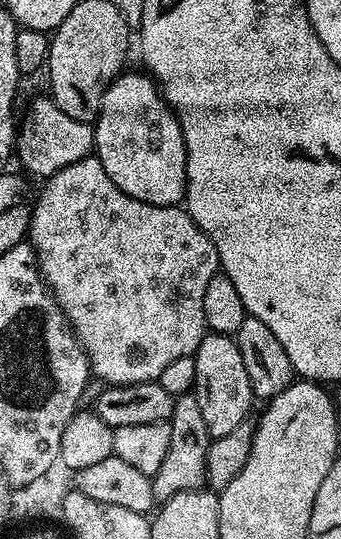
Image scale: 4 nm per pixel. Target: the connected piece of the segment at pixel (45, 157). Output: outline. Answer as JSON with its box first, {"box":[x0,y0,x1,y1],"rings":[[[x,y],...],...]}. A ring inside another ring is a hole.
{"box":[16,95,94,179],"rings":[[[49,95],[31,99],[16,129],[16,161],[18,157],[19,163],[23,165],[21,168],[27,174],[35,173],[39,179],[45,179],[68,167],[68,163],[76,163],[93,153],[94,127],[91,122],[77,121],[64,115],[64,111],[56,107],[53,97]]]}

